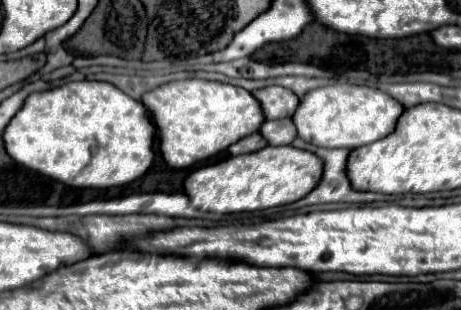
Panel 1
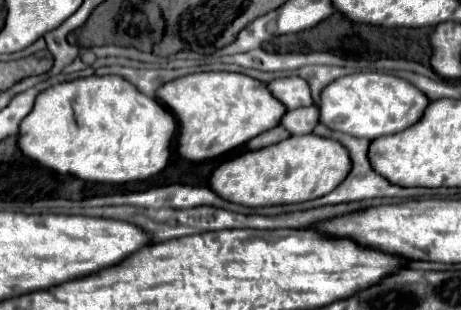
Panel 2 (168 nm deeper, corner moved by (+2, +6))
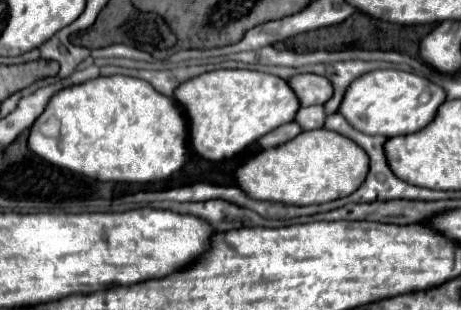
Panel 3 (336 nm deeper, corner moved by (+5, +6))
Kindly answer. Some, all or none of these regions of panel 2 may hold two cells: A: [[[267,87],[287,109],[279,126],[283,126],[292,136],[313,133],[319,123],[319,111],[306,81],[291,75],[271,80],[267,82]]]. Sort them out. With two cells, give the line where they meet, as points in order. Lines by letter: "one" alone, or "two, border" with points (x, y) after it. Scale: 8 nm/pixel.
A: two, border (315, 104), (301, 106), (287, 110)

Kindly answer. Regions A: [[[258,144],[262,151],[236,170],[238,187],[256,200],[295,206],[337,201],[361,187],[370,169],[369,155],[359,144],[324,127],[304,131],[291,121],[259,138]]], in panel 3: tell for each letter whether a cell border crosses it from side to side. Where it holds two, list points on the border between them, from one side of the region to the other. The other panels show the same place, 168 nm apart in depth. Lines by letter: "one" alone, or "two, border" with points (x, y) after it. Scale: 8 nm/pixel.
A: two, border (304, 131), (279, 145), (262, 149)

